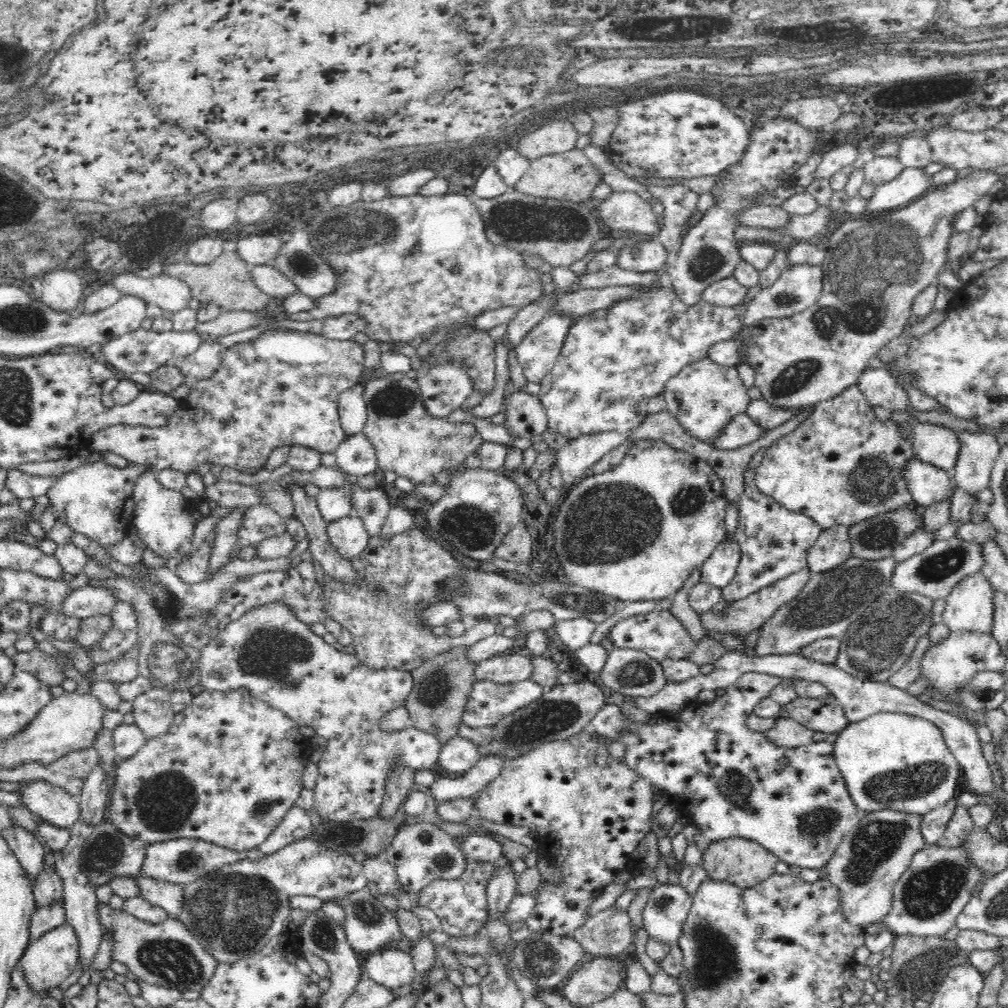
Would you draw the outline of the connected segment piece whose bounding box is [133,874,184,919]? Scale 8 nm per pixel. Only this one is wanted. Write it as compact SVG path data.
M143 874L134 876L140 887L140 896L150 904L163 908L172 919L178 919L184 906L184 886L172 884L165 880L146 878Z

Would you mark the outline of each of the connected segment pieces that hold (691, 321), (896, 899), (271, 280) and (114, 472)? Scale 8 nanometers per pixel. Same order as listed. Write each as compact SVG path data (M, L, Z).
M658 288L656 292L644 292L628 300L614 302L608 308L577 316L569 328L554 369L548 379L541 382L537 394L547 412L550 429L575 439L597 432L625 432L638 428L649 415L647 404L650 398L662 395L667 382L688 364L708 358L713 344L730 340L736 332L740 332L746 311L747 306L743 304L726 308L703 300L687 306L672 288Z
M926 845L914 854L908 870L895 884L890 914L882 922L896 935L944 936L968 904L980 878L982 869L969 858L965 848Z
M256 266L250 268L250 272L254 278L254 283L270 297L282 296L286 299L293 293L299 292L298 286L274 266Z
M106 462L82 464L56 480L56 484L48 490L47 496L56 518L64 521L74 533L80 532L96 540L109 552L109 548L113 544L117 545L131 530L134 513L132 490L135 482L140 473L152 470L155 471L155 468L133 462L129 462L126 468L116 468Z

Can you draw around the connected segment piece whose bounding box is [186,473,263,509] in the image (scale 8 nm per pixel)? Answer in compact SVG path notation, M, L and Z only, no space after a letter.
M187 474L187 485L197 492L201 499L214 500L218 507L248 508L262 503L262 495L258 485L246 485L230 481L217 481L215 484L206 486L200 475Z

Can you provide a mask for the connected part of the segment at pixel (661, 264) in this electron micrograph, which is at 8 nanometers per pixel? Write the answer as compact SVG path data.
M654 238L640 241L634 246L624 246L620 250L617 266L640 274L658 272L669 265L672 257L664 246Z

